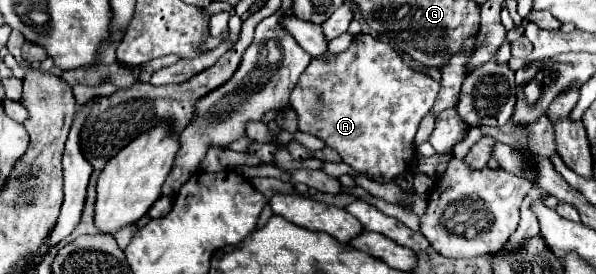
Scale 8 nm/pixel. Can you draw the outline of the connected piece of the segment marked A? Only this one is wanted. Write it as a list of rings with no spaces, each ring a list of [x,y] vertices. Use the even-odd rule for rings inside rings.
[[[357,33],[347,51],[309,63],[293,89],[291,107],[299,115],[299,131],[323,139],[355,171],[389,183],[409,171],[405,159],[412,163],[415,157],[417,127],[433,107],[437,89],[439,83],[409,69],[391,43]]]

